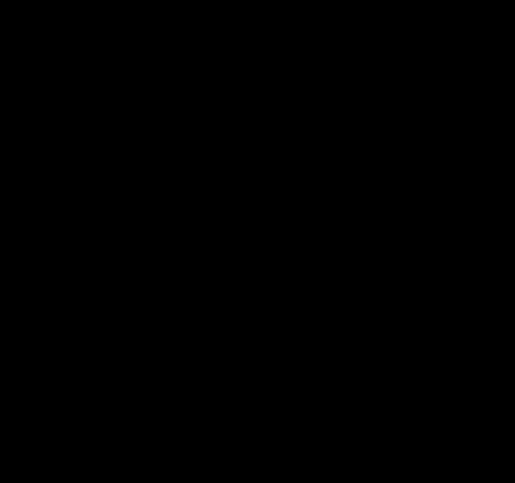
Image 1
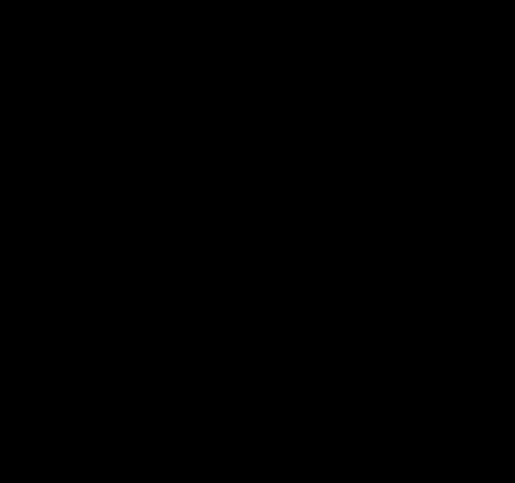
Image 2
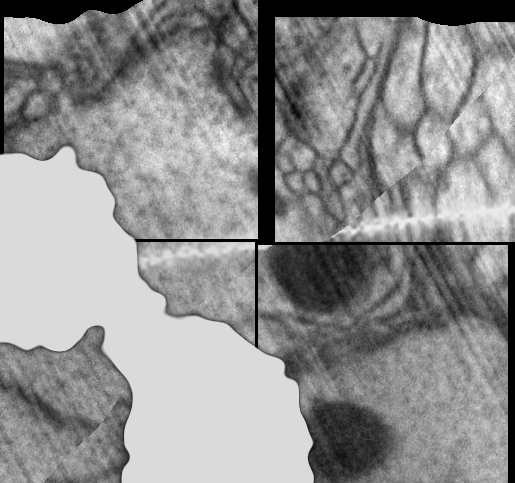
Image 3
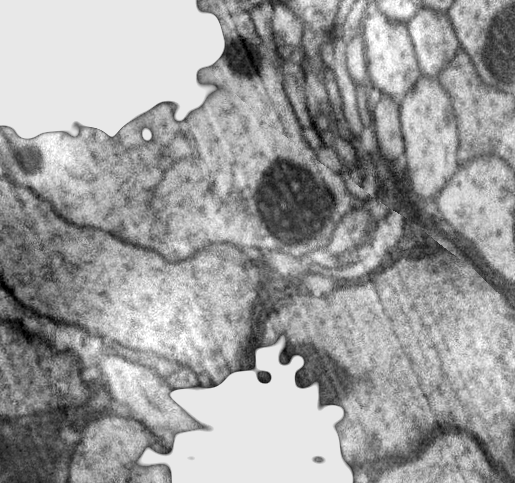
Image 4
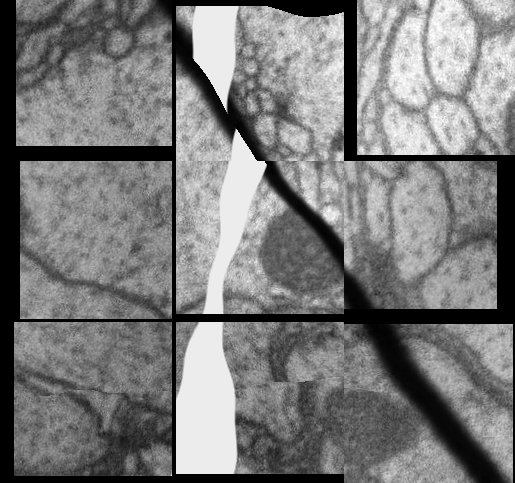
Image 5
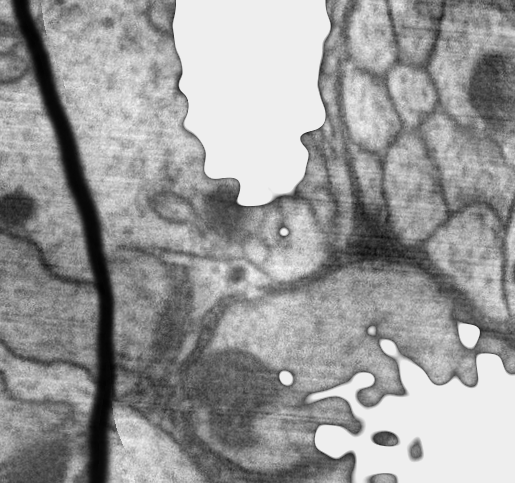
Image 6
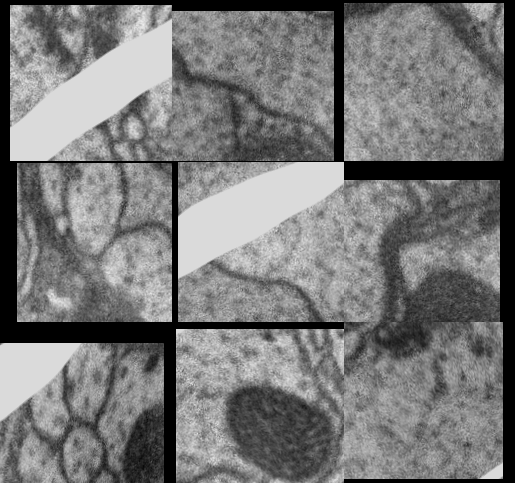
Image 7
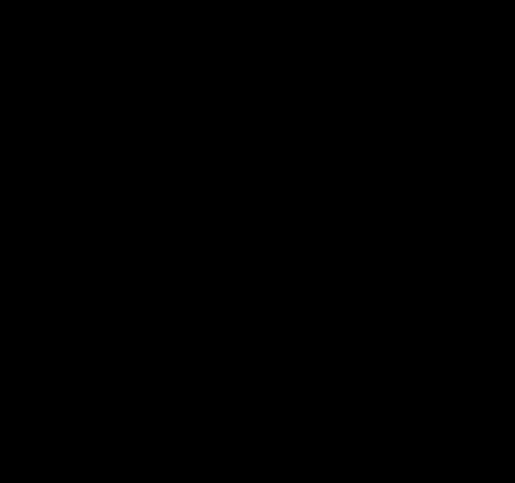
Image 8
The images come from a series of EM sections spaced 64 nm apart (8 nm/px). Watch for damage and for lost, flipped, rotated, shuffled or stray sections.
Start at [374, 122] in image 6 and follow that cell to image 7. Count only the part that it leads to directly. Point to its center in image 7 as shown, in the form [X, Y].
[39, 466]

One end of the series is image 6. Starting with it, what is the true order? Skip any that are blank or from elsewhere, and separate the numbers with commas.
6, 4, 5, 3, 7

